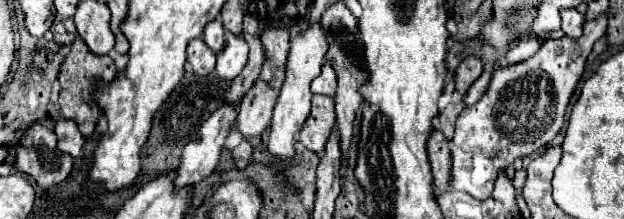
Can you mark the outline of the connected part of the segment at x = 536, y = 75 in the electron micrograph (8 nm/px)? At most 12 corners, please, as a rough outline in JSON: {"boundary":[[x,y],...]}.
{"boundary":[[607,16],[497,68],[457,118],[451,188],[499,172],[565,122]]}

